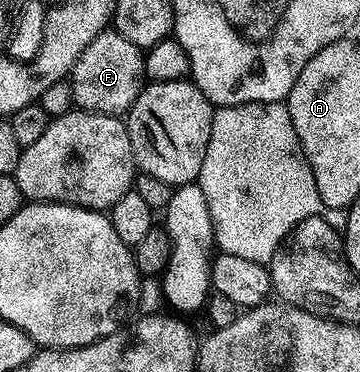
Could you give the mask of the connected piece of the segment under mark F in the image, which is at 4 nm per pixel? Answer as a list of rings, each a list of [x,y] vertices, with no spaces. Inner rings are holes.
[[[105,31],[95,37],[76,60],[70,74],[72,104],[87,113],[101,113],[111,117],[127,114],[146,84],[142,50],[121,33]]]

